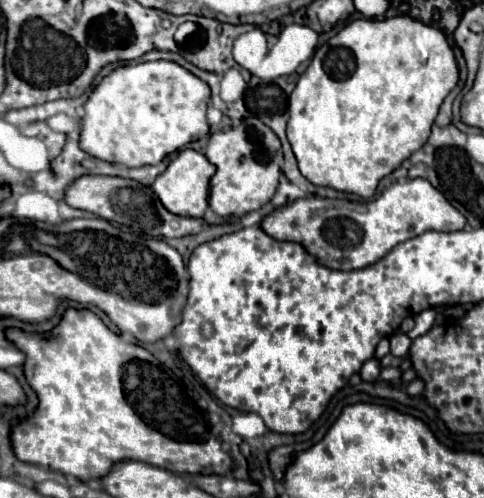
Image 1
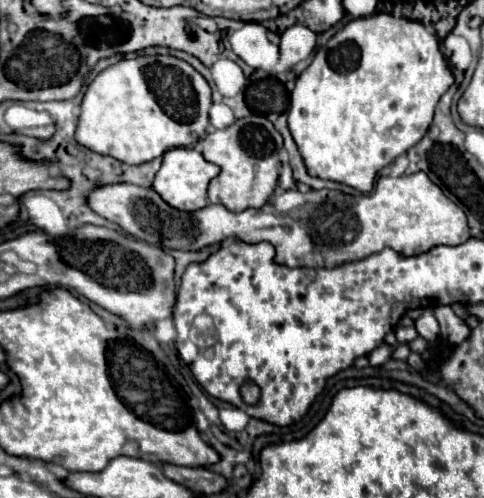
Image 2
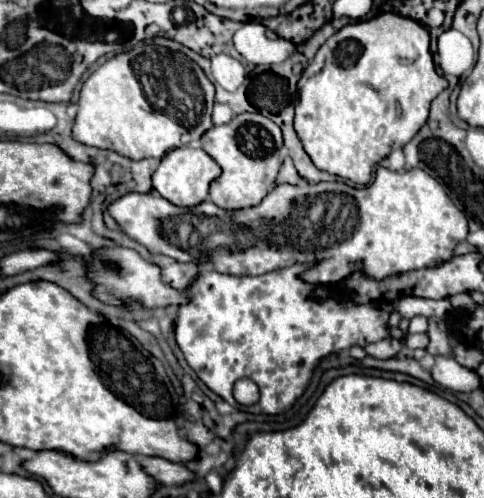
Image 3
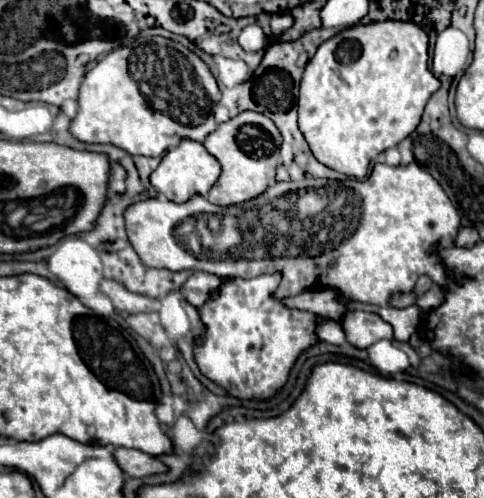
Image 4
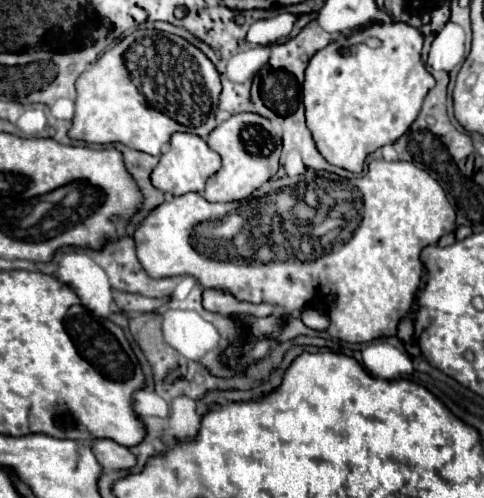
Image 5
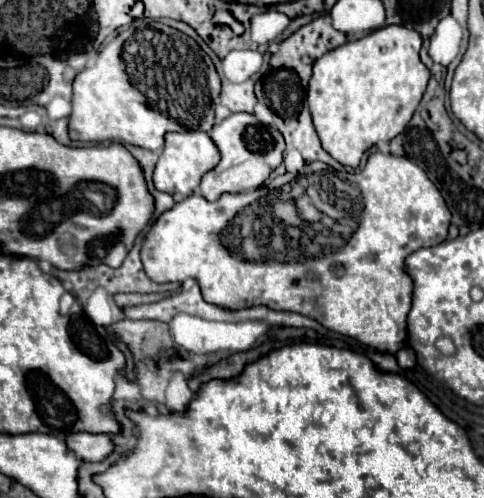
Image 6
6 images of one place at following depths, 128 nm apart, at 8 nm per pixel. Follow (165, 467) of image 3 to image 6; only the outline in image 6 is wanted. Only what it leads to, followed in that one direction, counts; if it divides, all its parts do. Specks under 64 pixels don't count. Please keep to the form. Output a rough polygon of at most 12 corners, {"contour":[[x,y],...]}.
{"contour":[[68,434],[66,444],[86,462],[114,452],[108,434]]}

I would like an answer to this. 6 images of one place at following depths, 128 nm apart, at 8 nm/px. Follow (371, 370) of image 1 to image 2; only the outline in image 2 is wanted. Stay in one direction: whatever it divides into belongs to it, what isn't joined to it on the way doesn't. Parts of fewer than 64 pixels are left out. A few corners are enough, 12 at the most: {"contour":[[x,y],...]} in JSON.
{"contour":[[382,344],[368,354],[372,368],[390,358],[392,346]]}

